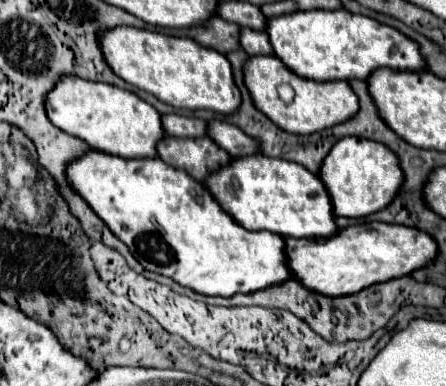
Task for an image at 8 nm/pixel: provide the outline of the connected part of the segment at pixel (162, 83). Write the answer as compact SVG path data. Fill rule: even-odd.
M121 26L101 34L101 50L119 78L157 96L173 108L209 108L211 112L227 116L241 106L241 92L235 86L229 60L221 52L199 46L191 38L175 38L153 30ZM199 104L219 104L219 110L215 110L215 106Z

